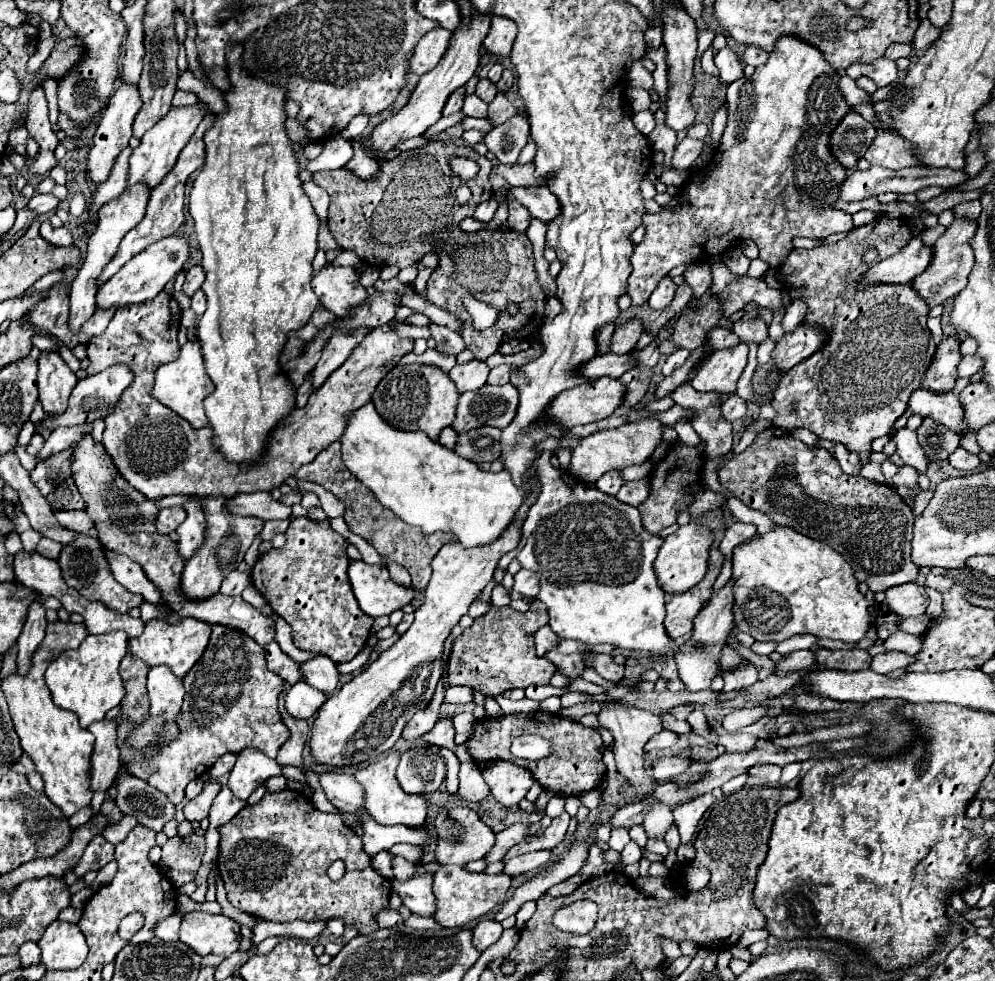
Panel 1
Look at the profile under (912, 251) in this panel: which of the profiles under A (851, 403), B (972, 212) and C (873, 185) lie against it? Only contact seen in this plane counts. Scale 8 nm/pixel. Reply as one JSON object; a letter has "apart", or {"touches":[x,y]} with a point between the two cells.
{"A":{"touches":[880,282]},"B":"apart","C":"apart"}

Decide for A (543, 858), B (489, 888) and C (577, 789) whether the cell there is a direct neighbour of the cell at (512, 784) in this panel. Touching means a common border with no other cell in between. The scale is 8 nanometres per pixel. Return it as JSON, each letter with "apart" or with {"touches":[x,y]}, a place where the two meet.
{"A":"apart","B":"apart","C":{"touches":[513,764]}}

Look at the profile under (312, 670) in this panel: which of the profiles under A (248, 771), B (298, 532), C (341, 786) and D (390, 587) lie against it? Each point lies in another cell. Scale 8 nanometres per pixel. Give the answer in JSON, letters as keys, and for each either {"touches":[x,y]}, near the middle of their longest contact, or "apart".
{"A":"apart","B":{"touches":[328,656]},"C":"apart","D":"apart"}

